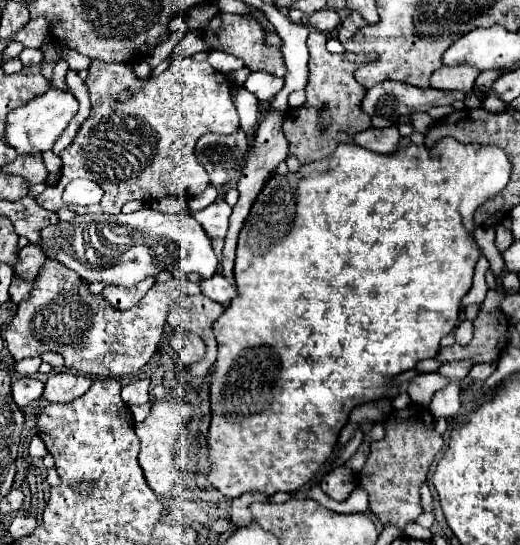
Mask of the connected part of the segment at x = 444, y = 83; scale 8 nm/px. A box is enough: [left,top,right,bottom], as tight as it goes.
[431,65,481,109]

